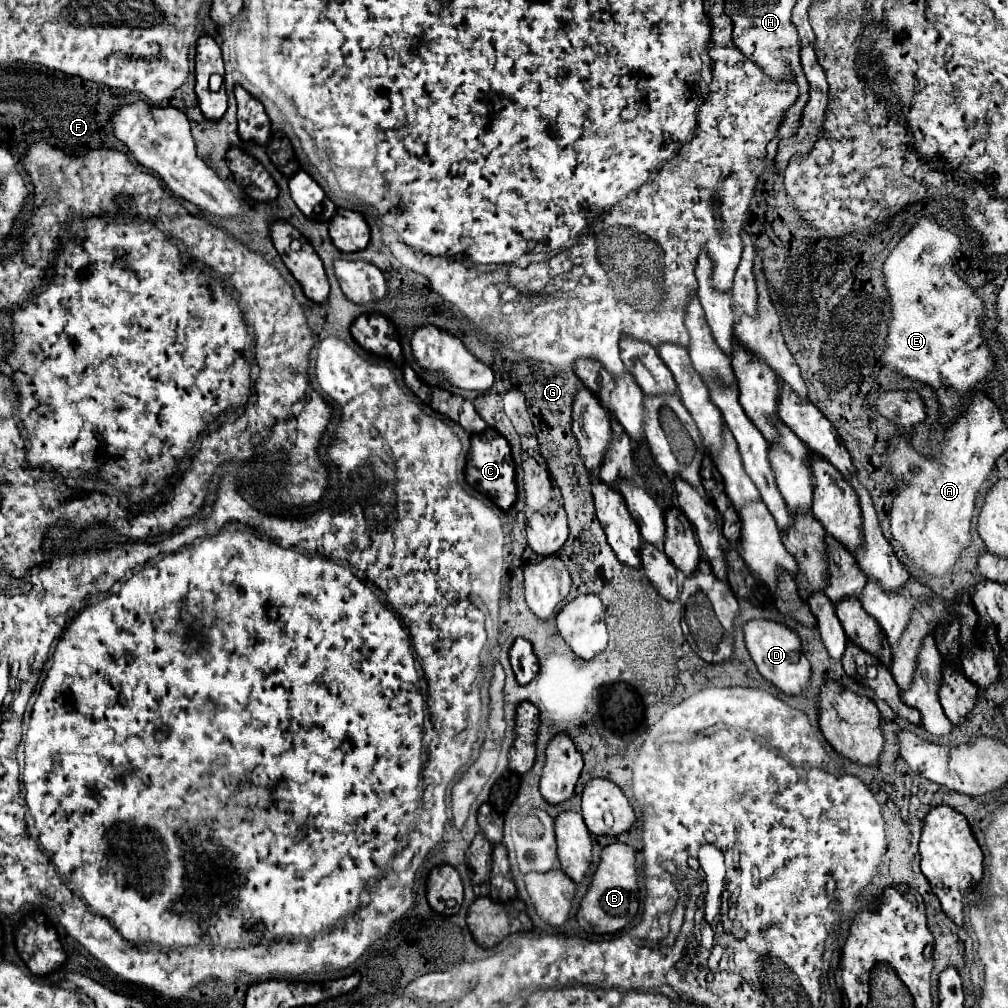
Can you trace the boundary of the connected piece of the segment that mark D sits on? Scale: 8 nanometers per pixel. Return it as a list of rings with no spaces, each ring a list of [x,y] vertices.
[[[751,620],[745,624],[745,646],[763,678],[787,696],[801,696],[811,686],[811,666],[801,650],[801,642],[793,630],[771,620]]]

